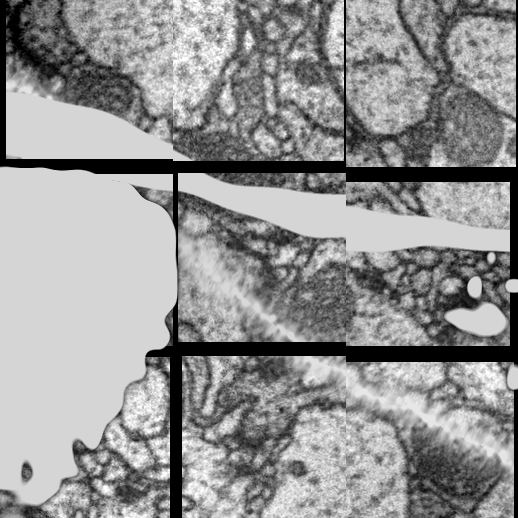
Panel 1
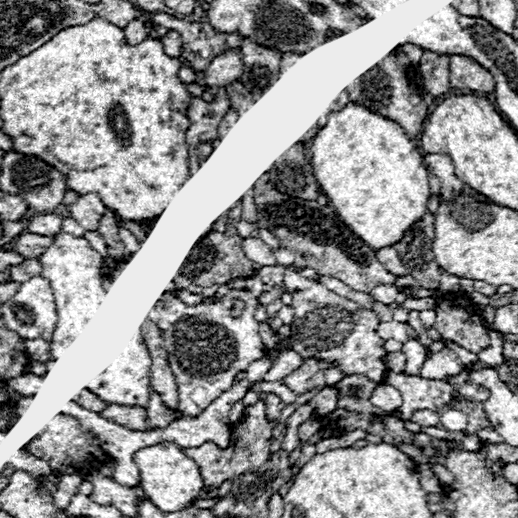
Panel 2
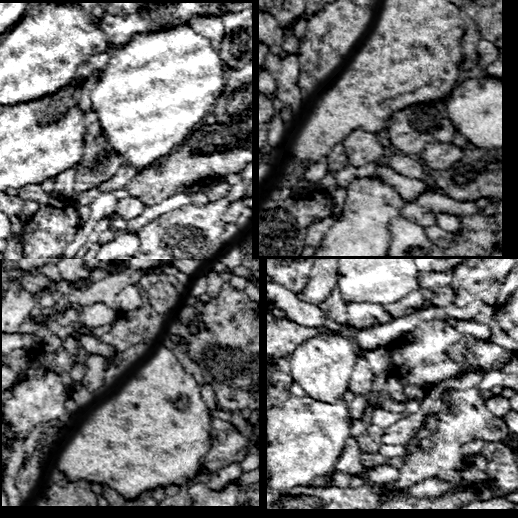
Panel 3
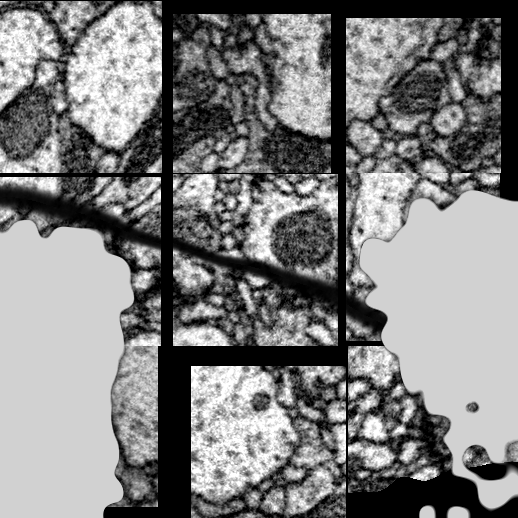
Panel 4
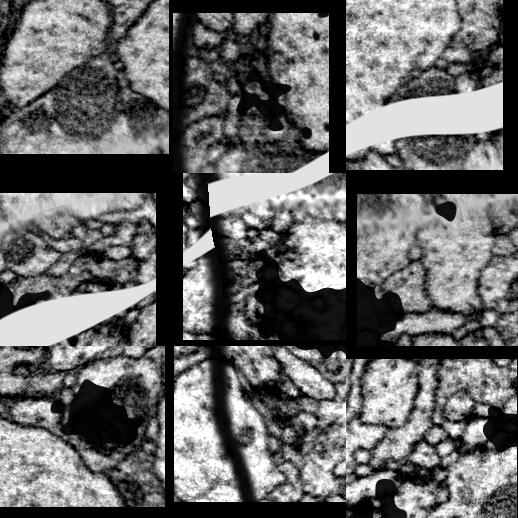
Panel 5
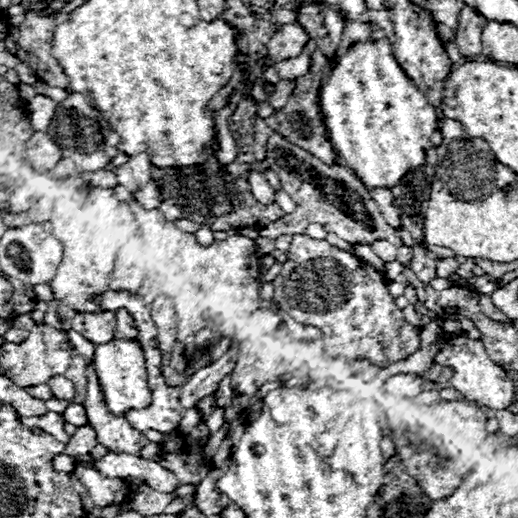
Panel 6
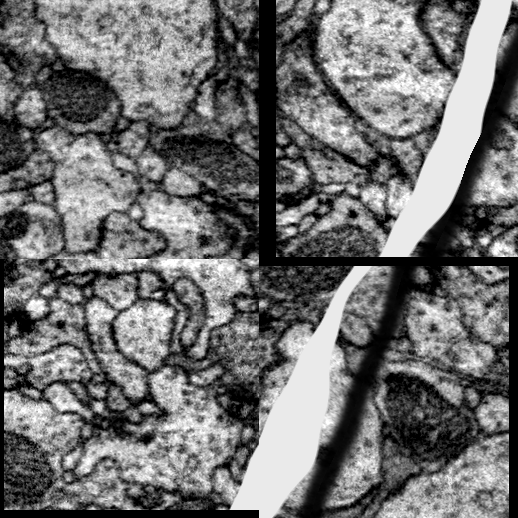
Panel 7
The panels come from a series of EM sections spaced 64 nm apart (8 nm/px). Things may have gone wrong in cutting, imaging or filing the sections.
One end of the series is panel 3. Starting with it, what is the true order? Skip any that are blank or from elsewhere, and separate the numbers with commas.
3, 2, 4, 6, 5, 1, 7

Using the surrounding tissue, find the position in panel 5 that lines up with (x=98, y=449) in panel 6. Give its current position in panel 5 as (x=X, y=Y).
(x=412, y=471)

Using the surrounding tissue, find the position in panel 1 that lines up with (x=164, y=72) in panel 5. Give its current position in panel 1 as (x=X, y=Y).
(x=398, y=104)

